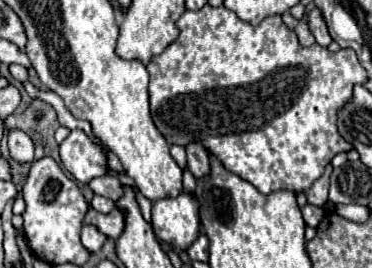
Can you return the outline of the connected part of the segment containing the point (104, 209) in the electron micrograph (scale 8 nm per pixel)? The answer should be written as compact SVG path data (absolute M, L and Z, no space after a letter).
M95 195L95 199L91 201L91 207L95 209L95 211L99 211L99 213L109 213L109 211L113 211L115 209L115 203L111 201L111 199L105 199L105 197L101 197L101 195Z

